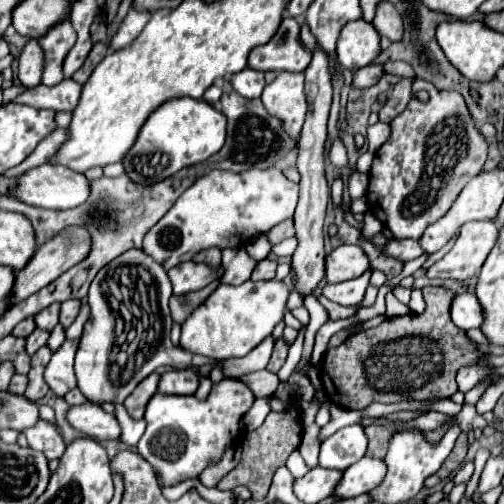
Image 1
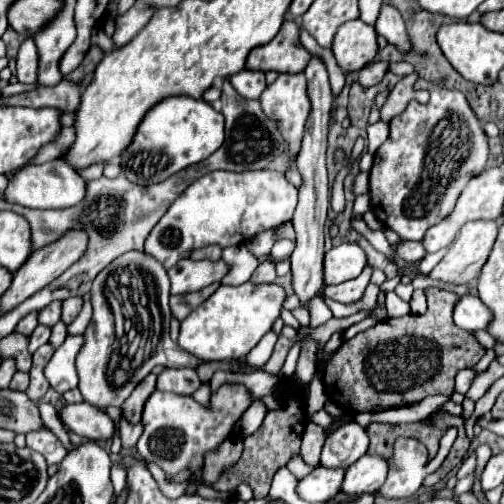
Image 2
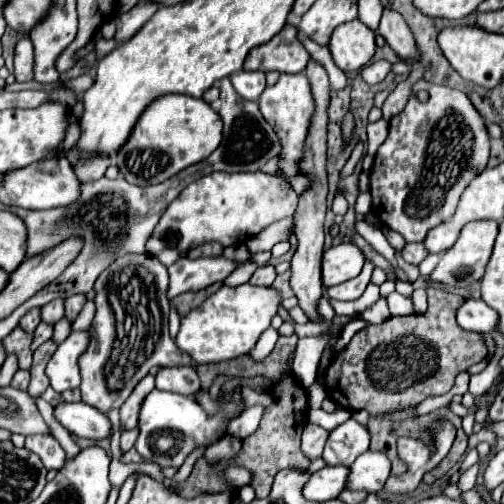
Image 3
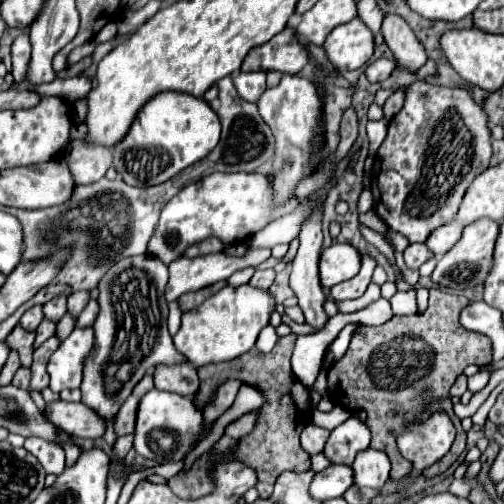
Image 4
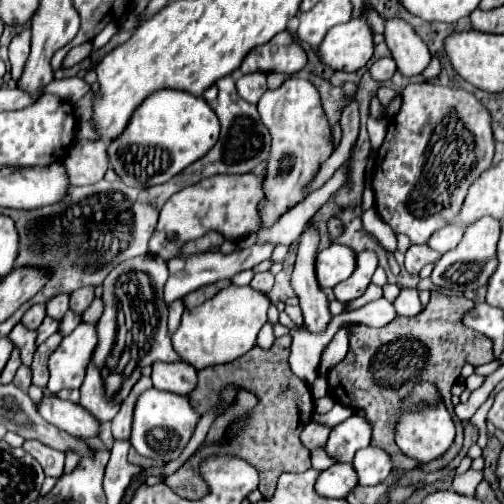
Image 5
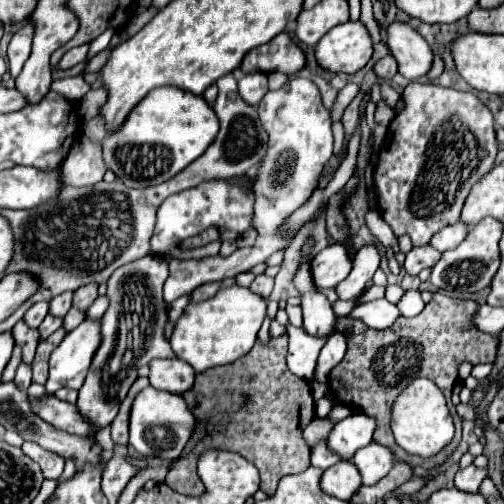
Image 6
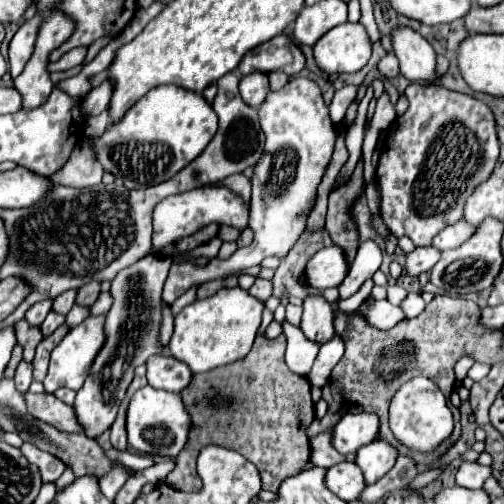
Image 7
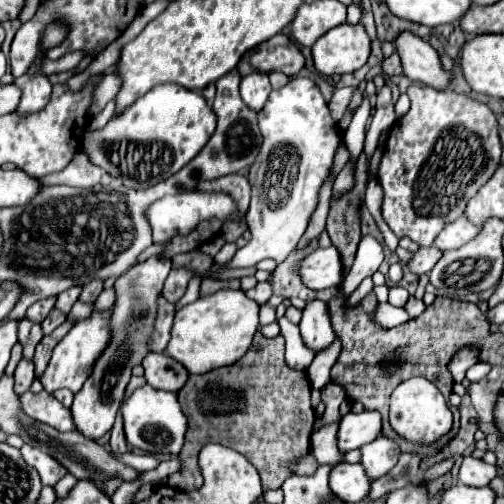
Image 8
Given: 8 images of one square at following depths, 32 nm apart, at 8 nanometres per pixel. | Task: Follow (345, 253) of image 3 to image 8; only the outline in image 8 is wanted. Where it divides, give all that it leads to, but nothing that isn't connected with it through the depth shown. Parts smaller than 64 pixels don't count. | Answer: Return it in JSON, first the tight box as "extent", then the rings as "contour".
{"extent":[298,248,342,290],"contour":[[[316,248],[314,252],[306,254],[300,262],[298,276],[302,284],[312,290],[338,286],[342,280],[342,264],[336,248]]]}

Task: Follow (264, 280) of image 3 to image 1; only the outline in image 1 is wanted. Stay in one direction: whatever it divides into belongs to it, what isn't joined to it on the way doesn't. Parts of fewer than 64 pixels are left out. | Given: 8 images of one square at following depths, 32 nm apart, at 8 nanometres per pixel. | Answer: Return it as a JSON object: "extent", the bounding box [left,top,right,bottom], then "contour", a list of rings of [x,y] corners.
{"extent":[252,258,276,280],"contour":[[[264,258],[252,272],[252,280],[274,280],[274,274],[276,274],[276,260]]]}

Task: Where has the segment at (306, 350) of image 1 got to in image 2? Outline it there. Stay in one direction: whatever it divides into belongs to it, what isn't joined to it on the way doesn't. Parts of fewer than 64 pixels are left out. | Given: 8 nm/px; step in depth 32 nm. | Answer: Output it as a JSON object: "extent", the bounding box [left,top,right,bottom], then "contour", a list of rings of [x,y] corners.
{"extent":[309,296,332,328],"contour":[[[322,296],[310,300],[309,304],[310,327],[315,328],[332,318],[332,312],[324,303]]]}

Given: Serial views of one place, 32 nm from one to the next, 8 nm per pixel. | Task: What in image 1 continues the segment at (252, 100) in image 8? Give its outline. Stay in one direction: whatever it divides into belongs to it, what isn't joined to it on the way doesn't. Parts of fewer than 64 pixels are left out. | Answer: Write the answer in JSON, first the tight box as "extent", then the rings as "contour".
{"extent":[230,68,266,98],"contour":[[[244,68],[242,72],[236,72],[232,74],[230,78],[230,84],[234,86],[234,90],[244,96],[244,98],[260,98],[266,82],[264,82],[264,72],[258,72],[258,70],[250,70],[250,68]]]}

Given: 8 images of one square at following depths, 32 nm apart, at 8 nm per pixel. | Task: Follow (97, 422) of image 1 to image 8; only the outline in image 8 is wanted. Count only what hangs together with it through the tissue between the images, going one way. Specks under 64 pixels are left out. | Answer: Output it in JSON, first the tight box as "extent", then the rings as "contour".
{"extent":[20,392,76,430],"contour":[[[24,392],[20,396],[20,406],[26,416],[32,420],[38,420],[42,424],[48,424],[56,430],[76,430],[72,424],[72,416],[68,416],[68,410],[48,392]]]}

